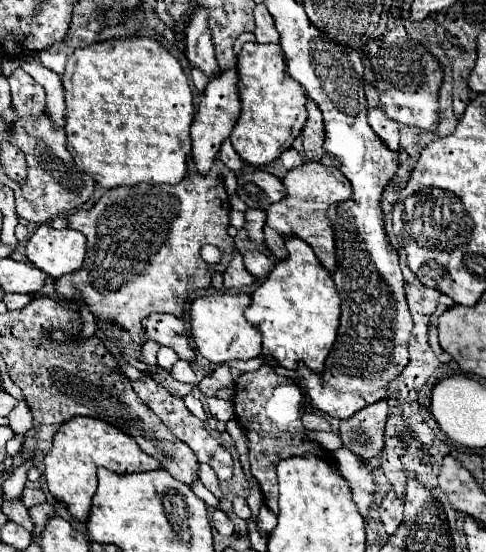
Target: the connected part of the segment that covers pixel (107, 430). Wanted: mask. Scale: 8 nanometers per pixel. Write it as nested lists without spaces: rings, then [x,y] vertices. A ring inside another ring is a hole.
[[[74,417],[74,421],[66,421],[60,425],[54,435],[54,445],[44,459],[44,477],[48,491],[56,501],[60,501],[66,511],[80,523],[88,521],[92,509],[92,495],[96,489],[96,469],[106,467],[116,473],[140,473],[160,469],[158,461],[142,453],[132,437],[126,437],[120,429],[114,429],[106,421],[98,421],[92,417]]]

